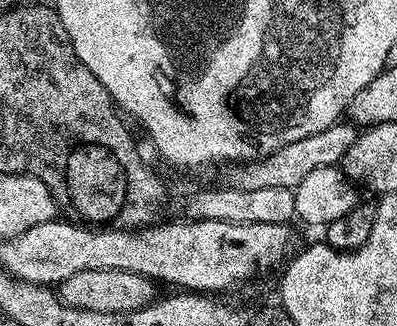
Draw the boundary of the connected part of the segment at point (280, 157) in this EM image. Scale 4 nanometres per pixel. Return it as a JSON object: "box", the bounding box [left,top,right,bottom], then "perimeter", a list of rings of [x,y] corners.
{"box":[229,121,356,189],"perimeter":[[[350,121],[334,123],[329,129],[321,133],[313,133],[313,137],[301,137],[301,141],[293,141],[293,145],[285,145],[271,155],[265,156],[264,159],[252,159],[250,163],[236,166],[232,170],[235,172],[229,179],[230,186],[241,189],[274,189],[276,187],[294,189],[313,169],[342,164],[345,153],[349,145],[353,145],[356,136],[356,124]]]}

